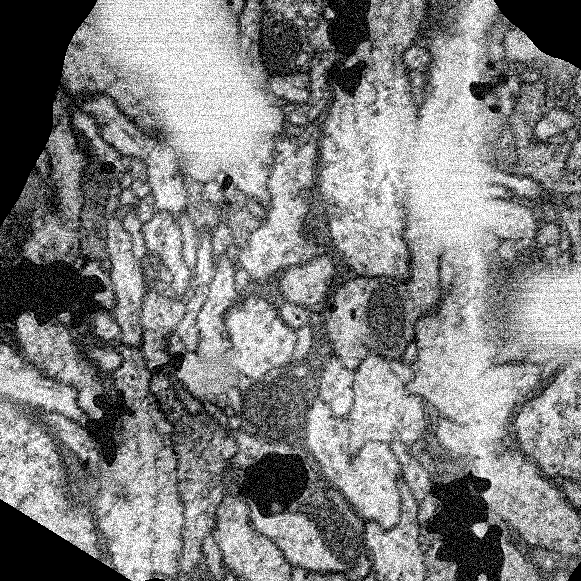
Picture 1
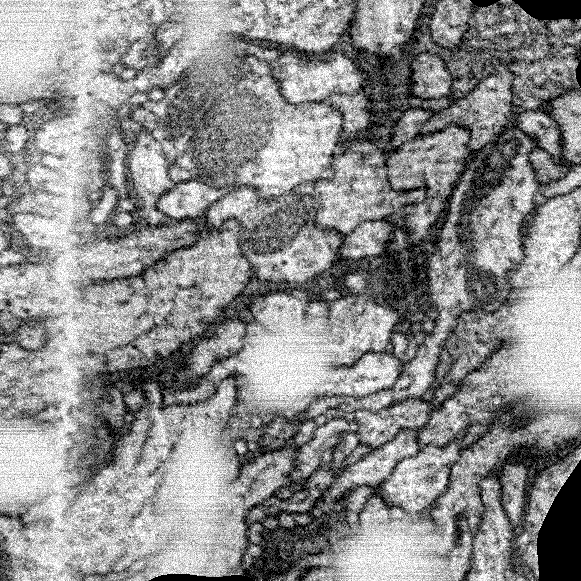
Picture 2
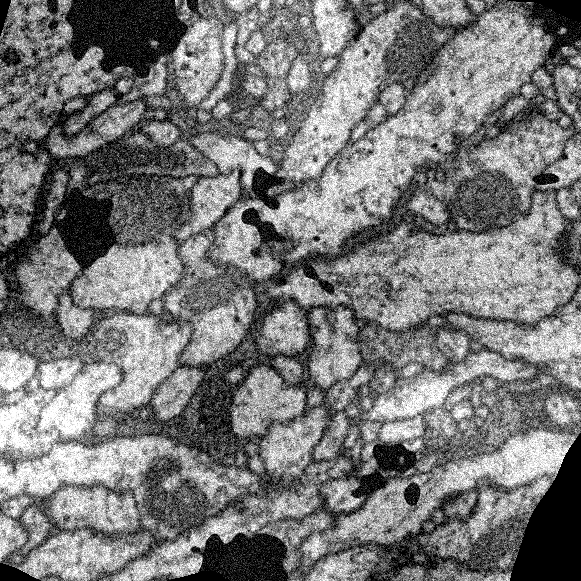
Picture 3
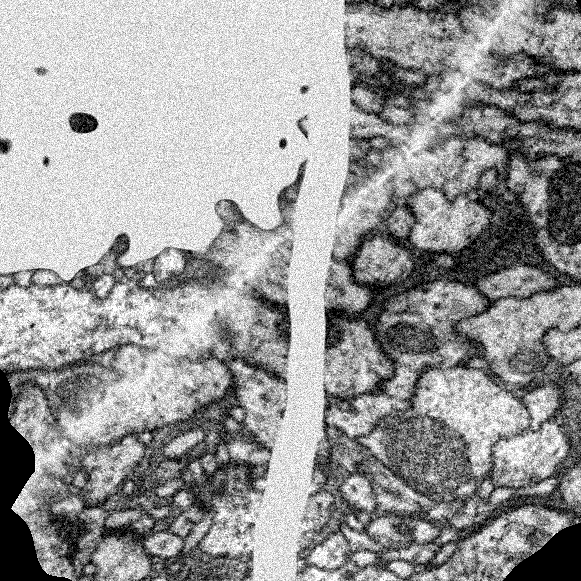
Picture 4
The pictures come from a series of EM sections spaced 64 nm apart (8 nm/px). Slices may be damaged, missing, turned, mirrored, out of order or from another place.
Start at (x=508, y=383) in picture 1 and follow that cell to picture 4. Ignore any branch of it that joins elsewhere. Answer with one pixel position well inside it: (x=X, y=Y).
(x=525, y=457)

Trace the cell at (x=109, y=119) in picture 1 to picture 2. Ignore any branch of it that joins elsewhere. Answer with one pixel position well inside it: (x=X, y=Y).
(x=258, y=480)

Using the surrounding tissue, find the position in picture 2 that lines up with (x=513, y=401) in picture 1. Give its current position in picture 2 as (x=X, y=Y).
(x=307, y=71)

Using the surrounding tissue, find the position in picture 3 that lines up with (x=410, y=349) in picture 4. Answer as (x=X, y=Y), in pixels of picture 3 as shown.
(x=202, y=285)

